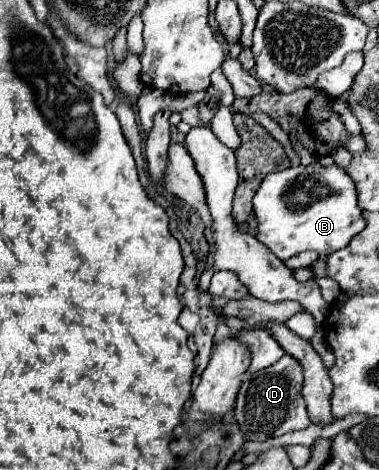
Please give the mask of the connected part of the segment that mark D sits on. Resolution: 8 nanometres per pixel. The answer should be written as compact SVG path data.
M283 355L273 367L267 367L265 371L247 375L241 383L241 391L237 395L235 405L237 425L247 435L247 439L267 441L273 437L281 437L289 431L309 427L311 419L301 397L301 385L303 385L301 365L291 355Z

